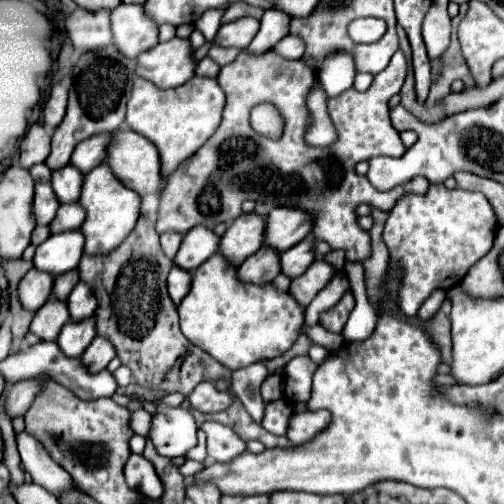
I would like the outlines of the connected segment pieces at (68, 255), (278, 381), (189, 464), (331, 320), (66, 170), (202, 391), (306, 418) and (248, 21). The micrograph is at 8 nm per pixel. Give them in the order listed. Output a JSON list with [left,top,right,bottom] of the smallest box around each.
[[34,230,84,276],[260,374,283,403],[180,459,205,478],[320,288,354,334],[52,166,82,204],[188,382,231,412],[288,410,330,444],[212,16,260,50]]

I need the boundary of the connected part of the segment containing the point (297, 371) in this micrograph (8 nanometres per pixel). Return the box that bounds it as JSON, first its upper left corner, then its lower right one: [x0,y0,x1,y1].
[284,356,316,402]

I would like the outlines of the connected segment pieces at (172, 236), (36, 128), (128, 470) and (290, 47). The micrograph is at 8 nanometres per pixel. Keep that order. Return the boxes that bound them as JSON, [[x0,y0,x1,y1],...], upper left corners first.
[[160,232,182,258],[20,124,50,168],[124,454,164,500],[272,34,304,60]]

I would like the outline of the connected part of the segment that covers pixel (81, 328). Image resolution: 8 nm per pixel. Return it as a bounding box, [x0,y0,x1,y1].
[56,318,96,358]

